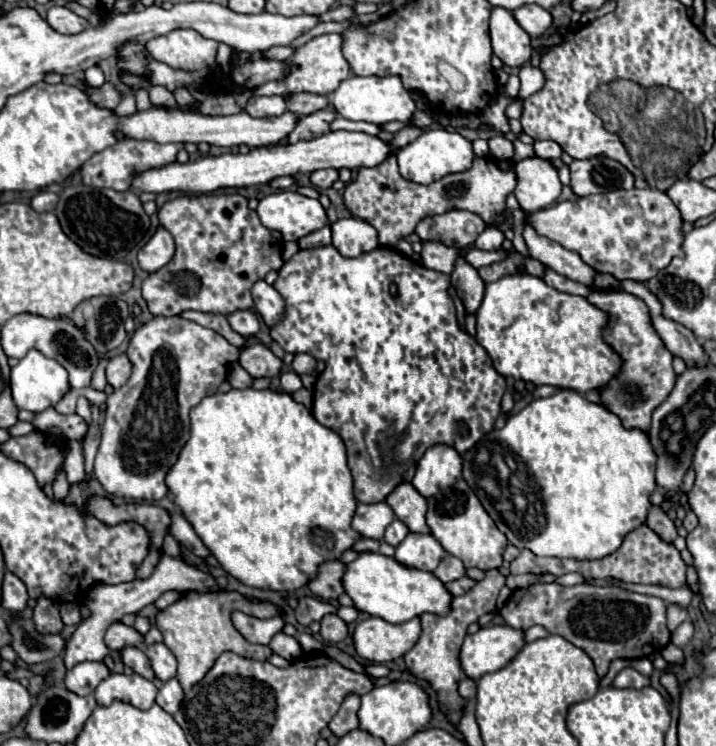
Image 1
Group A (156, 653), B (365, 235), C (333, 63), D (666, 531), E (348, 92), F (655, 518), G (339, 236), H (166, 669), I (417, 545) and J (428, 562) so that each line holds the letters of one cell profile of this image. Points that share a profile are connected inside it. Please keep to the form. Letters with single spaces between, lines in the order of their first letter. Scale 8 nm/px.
A H
B G
C
D F
E
I J

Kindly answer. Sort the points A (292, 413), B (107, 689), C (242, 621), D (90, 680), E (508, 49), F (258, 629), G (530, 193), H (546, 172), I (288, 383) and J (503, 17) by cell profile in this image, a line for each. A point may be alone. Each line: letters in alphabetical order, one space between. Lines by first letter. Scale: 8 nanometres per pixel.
A
B
C F
D
E J
G H
I

